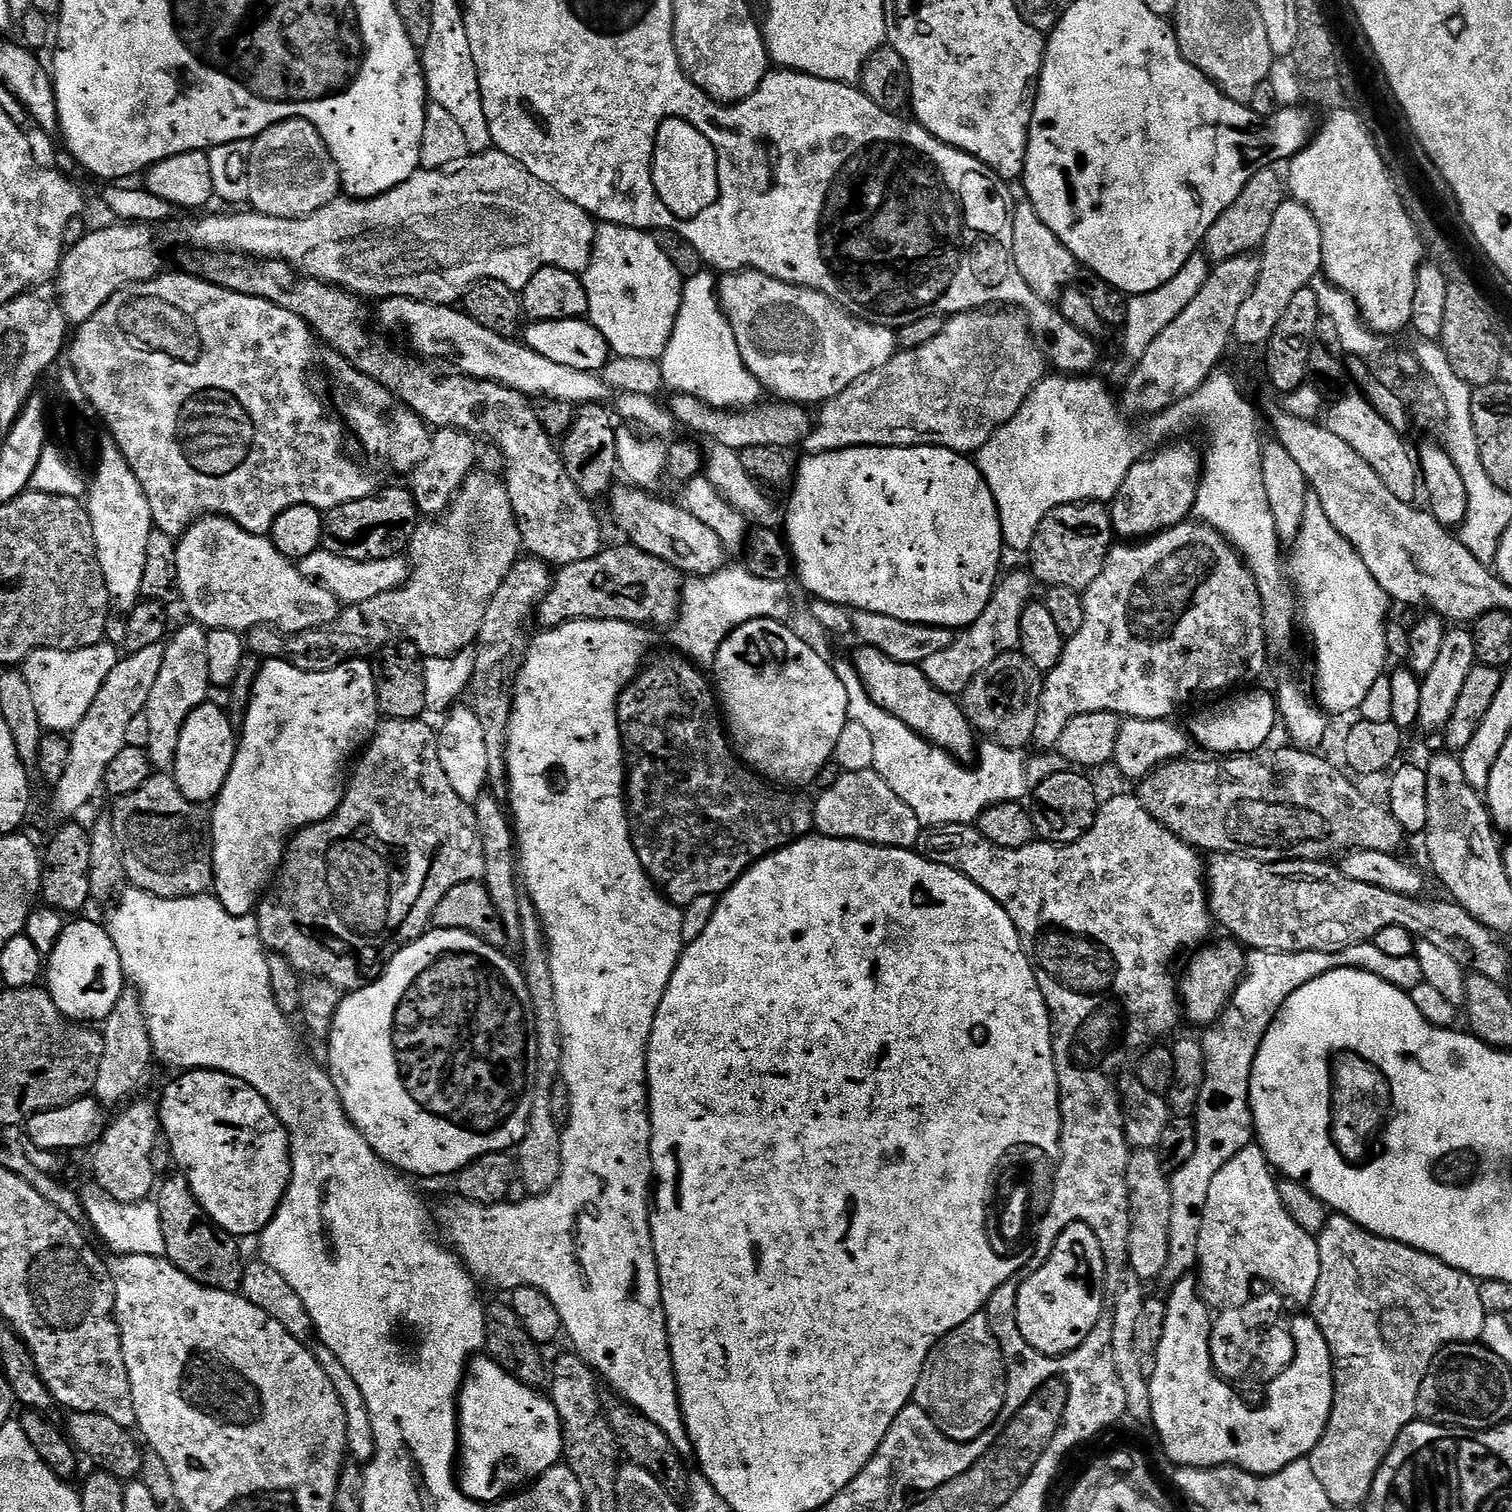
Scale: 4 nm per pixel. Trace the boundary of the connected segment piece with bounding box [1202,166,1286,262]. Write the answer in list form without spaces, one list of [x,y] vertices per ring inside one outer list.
[[[1269,166],[1254,173],[1250,182],[1246,182],[1242,194],[1238,194],[1238,198],[1219,216],[1214,226],[1210,226],[1202,245],[1209,261],[1229,260],[1235,256],[1251,253],[1263,245],[1270,230],[1270,222],[1274,222],[1274,214],[1286,196],[1285,181],[1281,173],[1279,176],[1276,171],[1275,167]]]

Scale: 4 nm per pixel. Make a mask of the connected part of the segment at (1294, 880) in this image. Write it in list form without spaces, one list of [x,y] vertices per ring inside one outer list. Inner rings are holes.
[[[1214,852],[1206,860],[1206,891],[1215,923],[1221,924],[1229,937],[1257,952],[1335,950],[1375,941],[1378,930],[1386,930],[1386,926],[1402,926],[1416,940],[1430,942],[1430,946],[1450,954],[1469,973],[1507,981],[1510,953],[1501,937],[1462,910],[1460,904],[1448,898],[1424,900],[1366,886],[1366,882],[1346,878],[1332,862],[1283,860],[1267,864]]]

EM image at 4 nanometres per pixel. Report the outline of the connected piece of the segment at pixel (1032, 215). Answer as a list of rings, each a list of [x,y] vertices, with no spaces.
[[[1027,202],[1017,203],[1012,214],[1012,225],[1014,226],[1014,262],[1018,266],[1018,274],[1026,278],[1026,286],[1038,294],[1038,298],[1049,302],[1059,301],[1061,292],[1073,283],[1072,280],[1078,271],[1076,259],[1058,242],[1054,230],[1038,218],[1038,214]]]

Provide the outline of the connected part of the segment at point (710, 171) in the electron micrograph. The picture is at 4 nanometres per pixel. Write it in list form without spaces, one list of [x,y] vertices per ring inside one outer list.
[[[692,118],[690,128],[680,124],[682,128],[672,126],[672,120],[666,122],[660,132],[662,138],[658,150],[654,156],[654,204],[656,212],[666,212],[672,220],[672,232],[676,222],[686,224],[690,218],[698,218],[700,214],[708,212],[716,206],[716,200],[720,194],[714,188],[714,154],[710,146],[704,146],[702,138],[694,134],[692,130]]]

